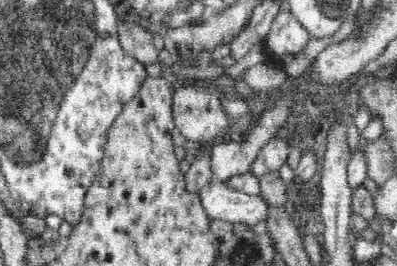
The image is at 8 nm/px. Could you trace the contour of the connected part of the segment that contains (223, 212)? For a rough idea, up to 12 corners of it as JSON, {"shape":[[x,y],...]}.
{"shape":[[212,180],[200,191],[212,219],[251,228],[269,217],[264,194]]}

